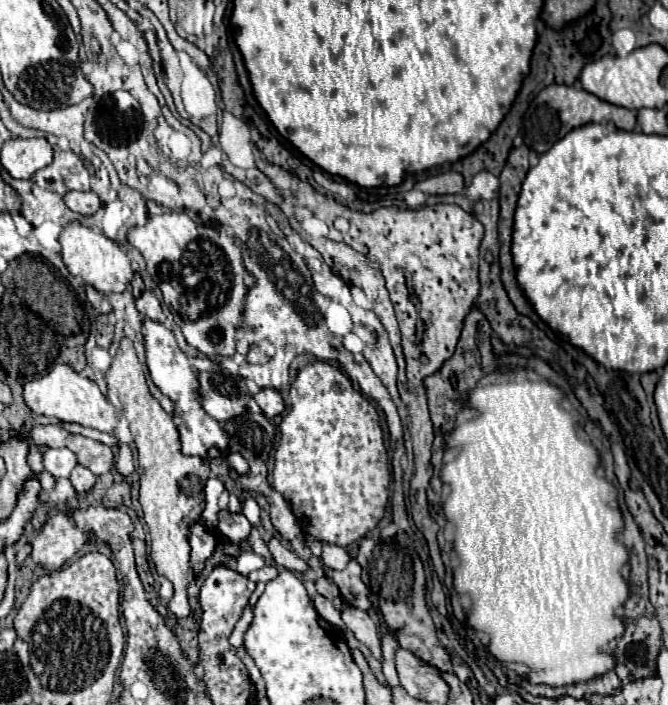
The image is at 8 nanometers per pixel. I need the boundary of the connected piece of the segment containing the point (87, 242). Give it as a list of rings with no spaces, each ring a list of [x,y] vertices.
[[[74,220],[62,230],[60,244],[62,244],[62,258],[64,258],[68,272],[74,276],[80,276],[84,284],[94,286],[98,292],[104,292],[104,294],[124,292],[126,286],[130,284],[134,272],[130,268],[130,260],[126,252],[120,248],[118,242],[106,238],[102,232]]]

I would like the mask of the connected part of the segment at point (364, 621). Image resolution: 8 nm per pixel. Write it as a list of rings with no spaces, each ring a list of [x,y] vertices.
[[[344,608],[342,610],[342,620],[344,624],[354,632],[354,636],[366,644],[372,654],[382,660],[382,652],[380,652],[380,634],[378,634],[378,628],[376,624],[372,622],[372,618],[364,612],[364,610],[358,610],[358,608]]]

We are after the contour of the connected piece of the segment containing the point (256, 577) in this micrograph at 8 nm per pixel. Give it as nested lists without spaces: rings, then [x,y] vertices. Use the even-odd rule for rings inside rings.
[[[266,564],[264,568],[254,570],[254,572],[248,574],[248,578],[250,578],[252,582],[268,582],[268,580],[272,580],[272,578],[276,578],[276,576],[278,576],[278,568],[276,568],[274,564]]]

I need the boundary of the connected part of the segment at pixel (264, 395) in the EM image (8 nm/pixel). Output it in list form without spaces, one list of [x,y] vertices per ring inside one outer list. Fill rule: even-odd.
[[[262,388],[260,392],[254,394],[254,400],[258,402],[258,406],[262,408],[262,412],[268,418],[274,418],[274,416],[278,416],[284,410],[282,396],[276,390],[272,390],[272,388]]]

